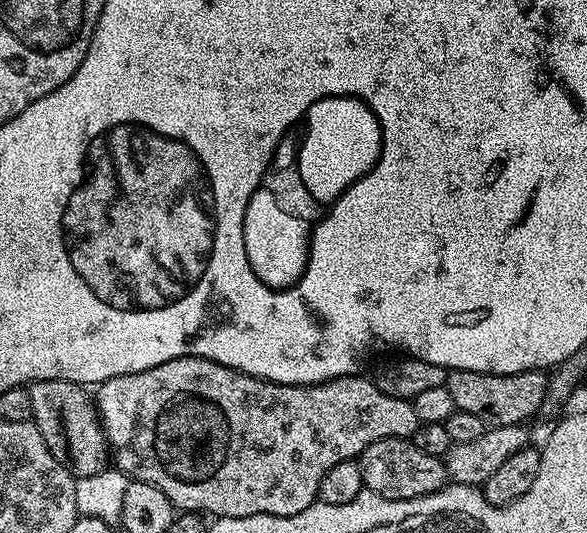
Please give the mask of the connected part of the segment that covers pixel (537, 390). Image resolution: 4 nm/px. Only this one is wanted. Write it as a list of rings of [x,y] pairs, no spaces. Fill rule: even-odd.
[[[456,368],[448,371],[445,387],[449,390],[458,411],[477,414],[488,426],[500,428],[527,422],[542,406],[543,399],[548,399],[549,376],[543,370],[498,376]]]

